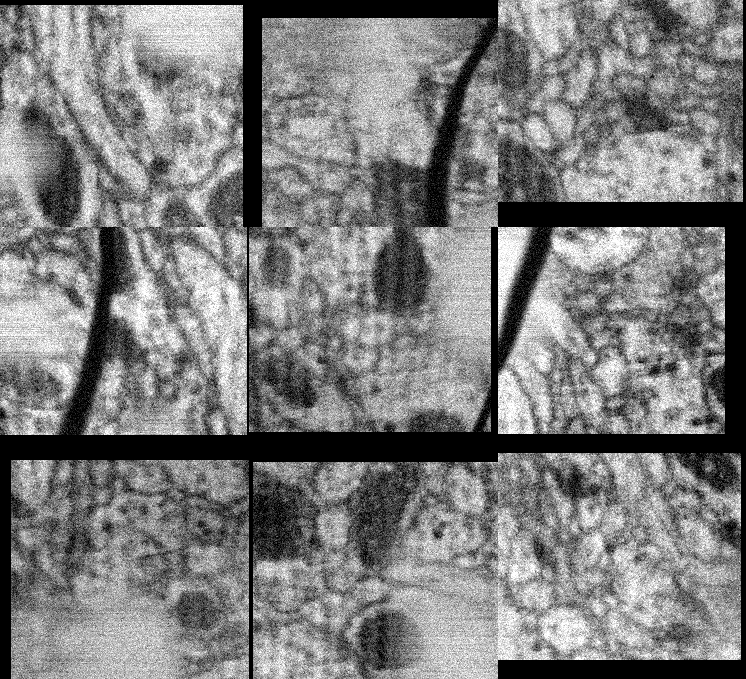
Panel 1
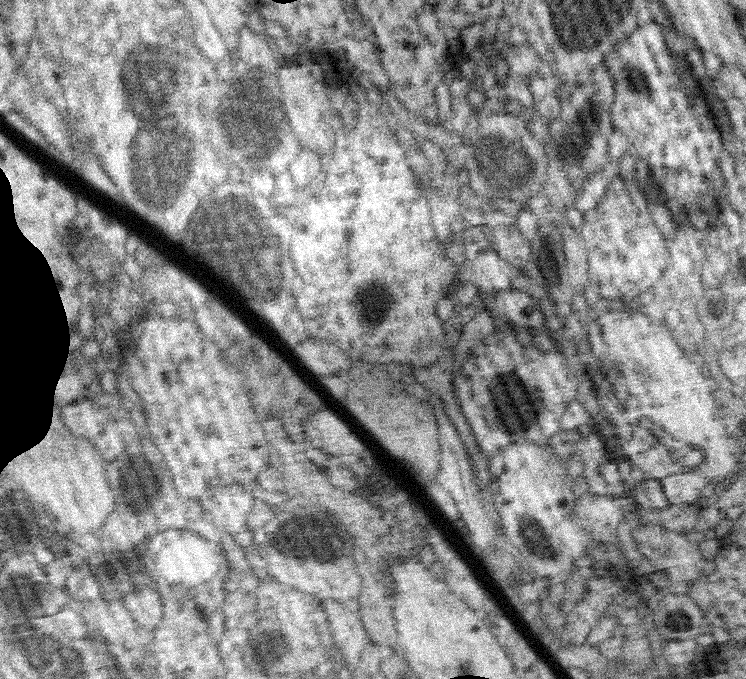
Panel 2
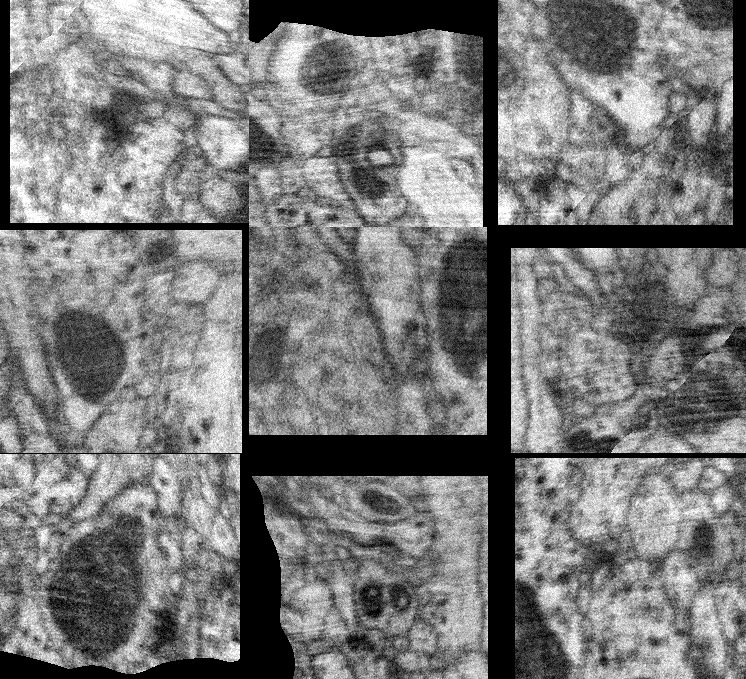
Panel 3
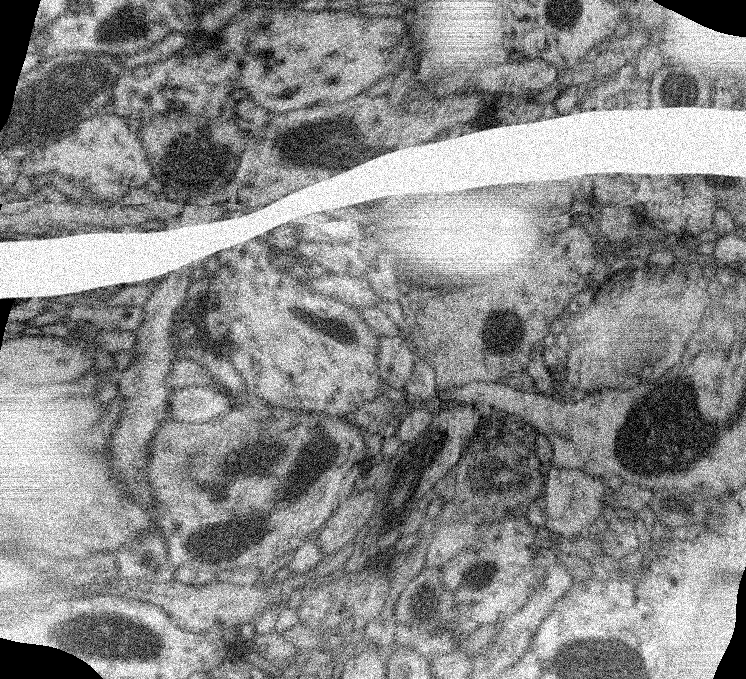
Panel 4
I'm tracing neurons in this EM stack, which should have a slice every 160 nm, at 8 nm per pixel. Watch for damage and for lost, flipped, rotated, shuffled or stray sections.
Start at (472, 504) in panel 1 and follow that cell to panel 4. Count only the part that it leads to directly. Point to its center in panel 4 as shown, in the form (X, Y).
(447, 542)

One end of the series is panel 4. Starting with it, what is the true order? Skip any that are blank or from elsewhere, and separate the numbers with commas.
4, 1, 2, 3

